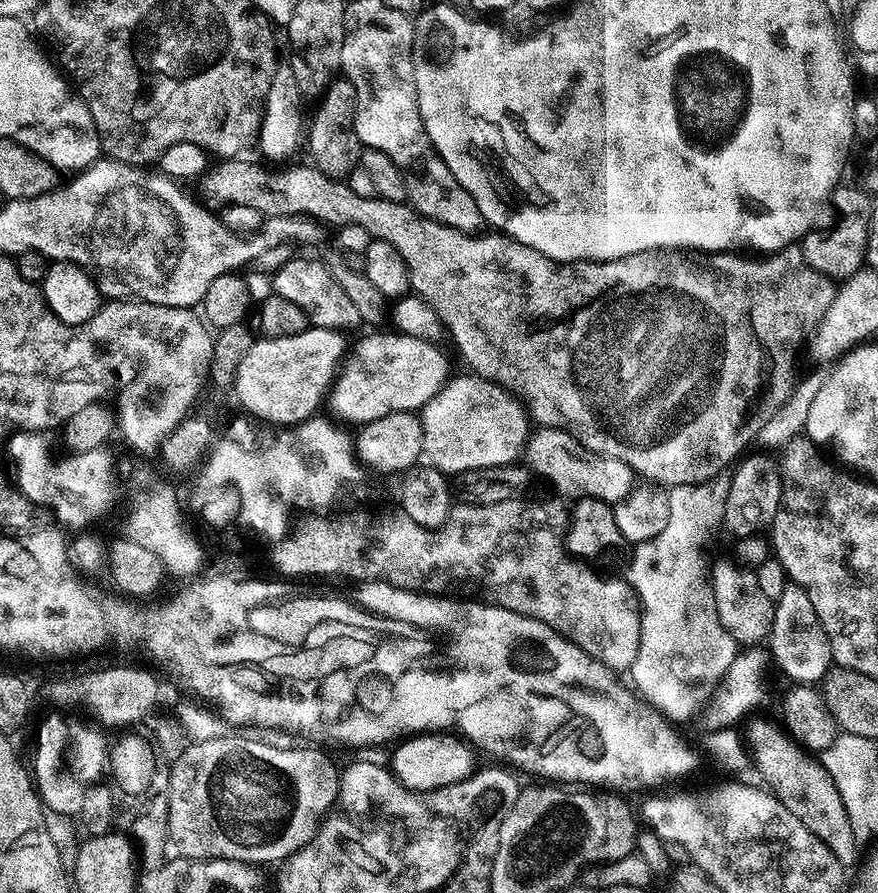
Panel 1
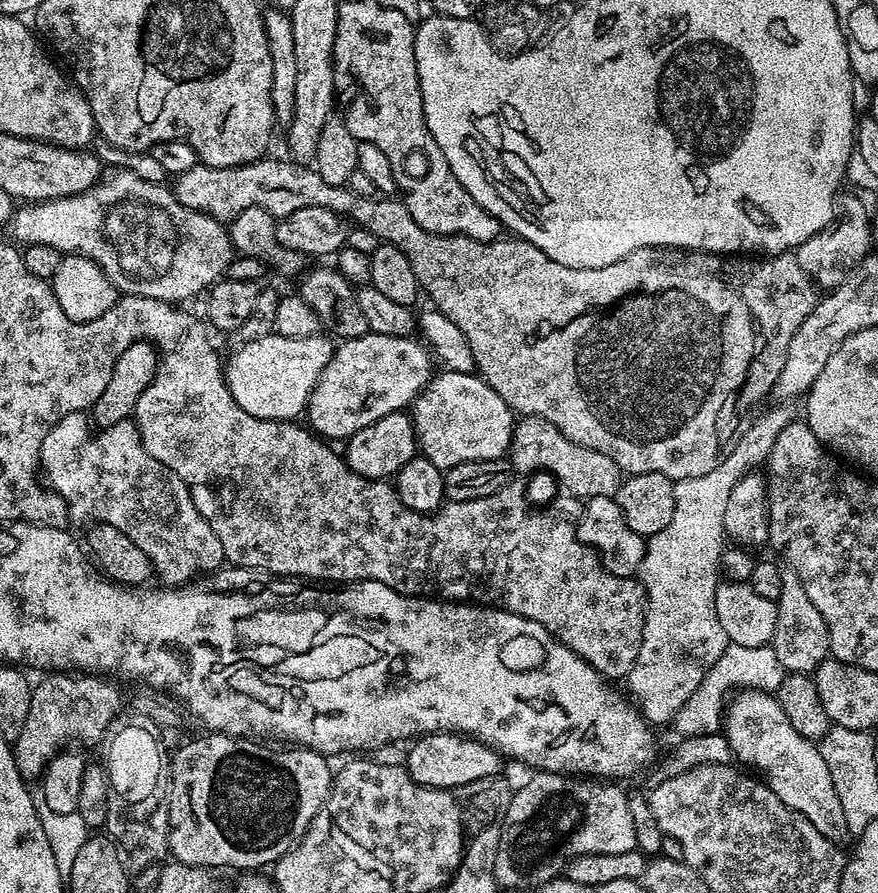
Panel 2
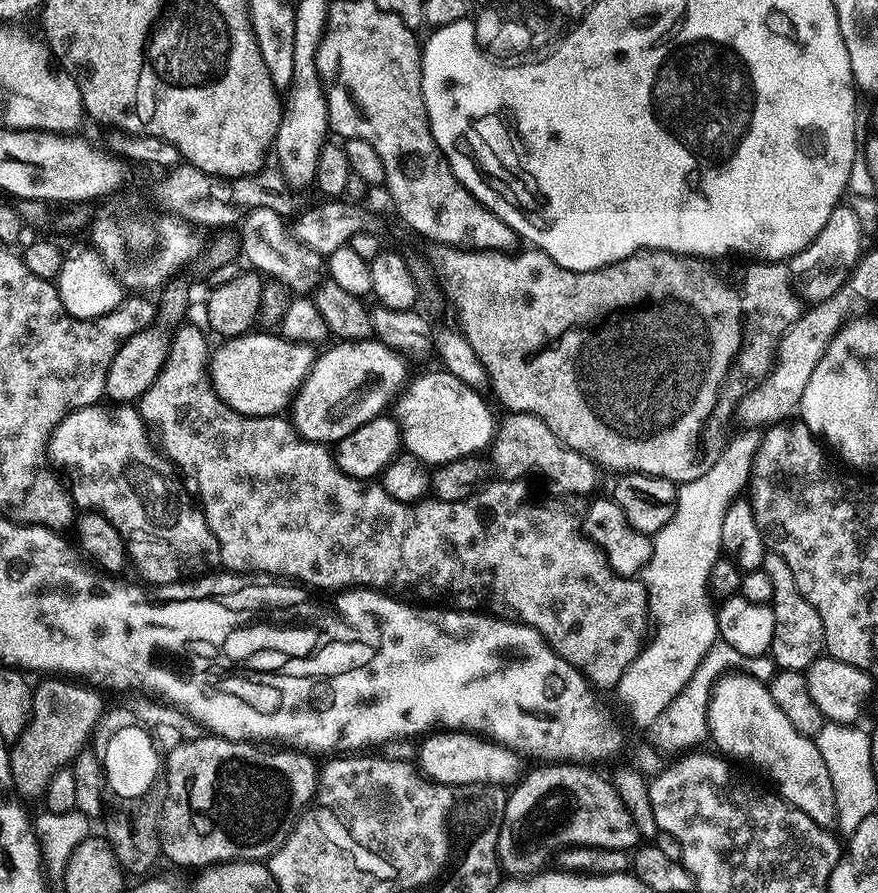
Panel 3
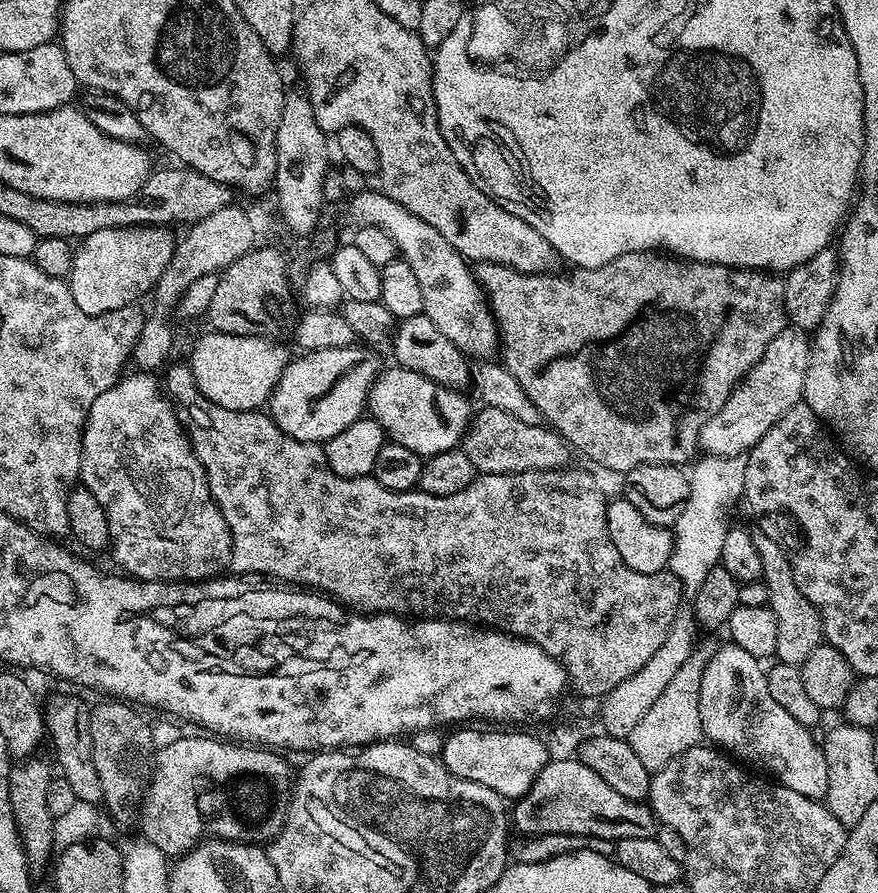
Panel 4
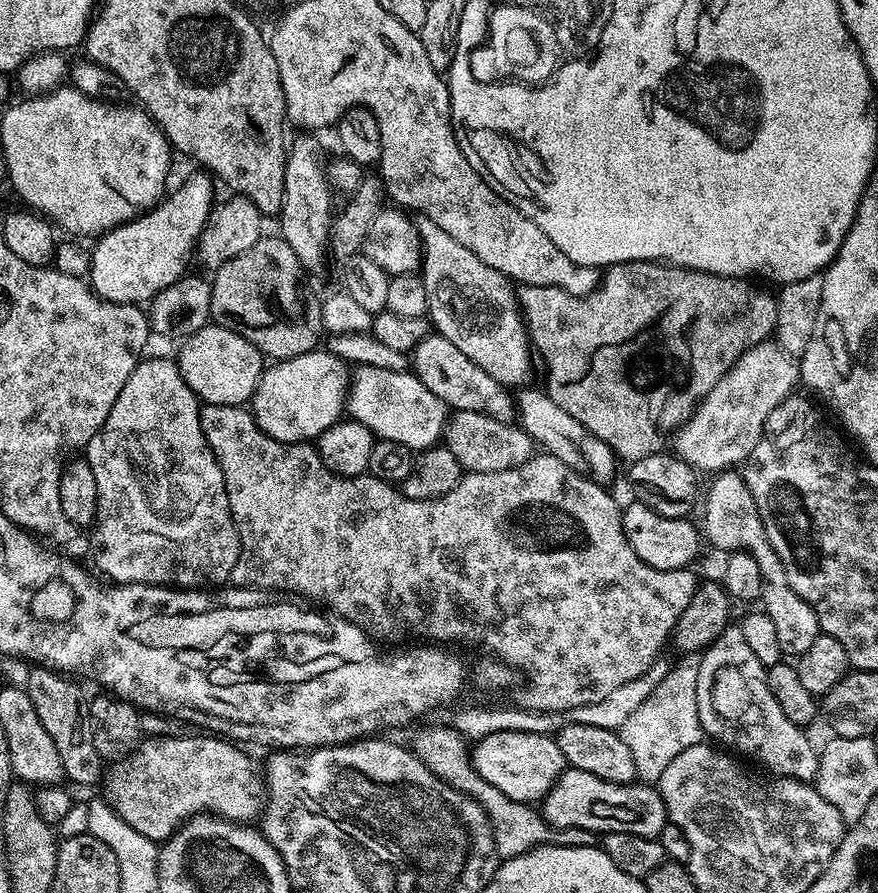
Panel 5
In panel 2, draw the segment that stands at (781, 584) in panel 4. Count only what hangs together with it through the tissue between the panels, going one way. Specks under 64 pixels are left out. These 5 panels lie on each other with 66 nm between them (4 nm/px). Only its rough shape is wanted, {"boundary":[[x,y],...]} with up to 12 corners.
{"boundary":[[779,573],[770,647],[785,673],[815,673],[828,631],[802,582]]}

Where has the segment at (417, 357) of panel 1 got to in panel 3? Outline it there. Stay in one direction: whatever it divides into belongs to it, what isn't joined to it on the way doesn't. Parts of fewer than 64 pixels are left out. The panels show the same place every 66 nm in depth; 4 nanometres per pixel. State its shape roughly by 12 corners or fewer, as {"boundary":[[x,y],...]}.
{"boundary":[[381,340],[317,355],[290,405],[293,428],[334,446],[405,385]]}

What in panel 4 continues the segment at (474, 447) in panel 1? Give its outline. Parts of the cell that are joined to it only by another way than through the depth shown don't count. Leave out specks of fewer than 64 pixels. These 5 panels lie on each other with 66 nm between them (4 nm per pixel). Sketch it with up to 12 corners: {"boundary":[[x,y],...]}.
{"boundary":[[399,366],[367,411],[425,458],[453,451],[474,416],[463,391]]}

